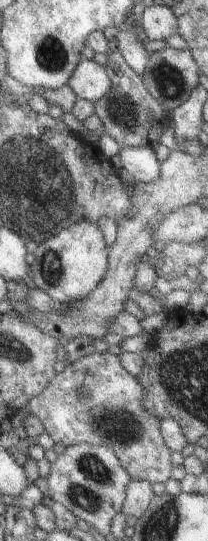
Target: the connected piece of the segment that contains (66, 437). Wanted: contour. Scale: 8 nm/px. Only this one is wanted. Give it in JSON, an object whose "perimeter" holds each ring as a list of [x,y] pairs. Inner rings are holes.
{"perimeter":[[[93,352],[77,361],[67,363],[60,373],[55,374],[47,387],[31,399],[20,411],[38,417],[54,443],[70,446],[87,442],[106,445],[118,457],[120,464],[128,471],[131,480],[146,480],[152,484],[164,482],[171,477],[171,450],[166,446],[160,432],[160,419],[152,416],[143,406],[144,388],[111,352]]]}

